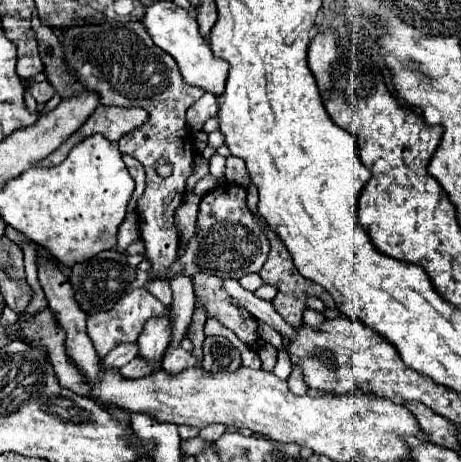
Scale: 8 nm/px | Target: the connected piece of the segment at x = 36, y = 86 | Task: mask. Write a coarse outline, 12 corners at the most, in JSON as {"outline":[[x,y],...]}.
{"outline":[[32,82],[26,88],[36,102],[48,102],[54,94],[50,82]]}

